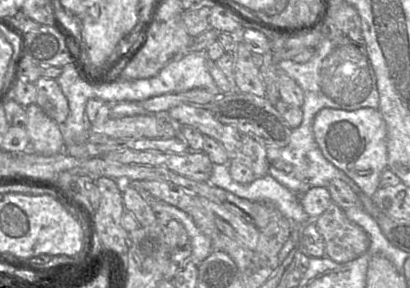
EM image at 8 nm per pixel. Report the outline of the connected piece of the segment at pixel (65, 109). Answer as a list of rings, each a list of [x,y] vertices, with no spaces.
[[[40,77],[36,83],[38,104],[59,125],[63,125],[69,114],[69,104],[56,79]]]

